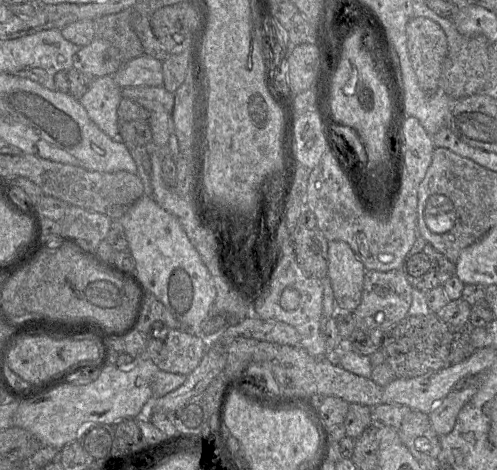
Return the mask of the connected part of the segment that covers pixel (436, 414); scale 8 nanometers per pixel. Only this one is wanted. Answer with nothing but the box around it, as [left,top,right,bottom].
[429,384,478,436]

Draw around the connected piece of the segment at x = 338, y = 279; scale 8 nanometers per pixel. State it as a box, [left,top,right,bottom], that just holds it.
[327,241,366,312]

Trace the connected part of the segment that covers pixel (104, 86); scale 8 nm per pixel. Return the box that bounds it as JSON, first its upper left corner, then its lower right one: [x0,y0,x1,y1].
[79,75,122,139]

